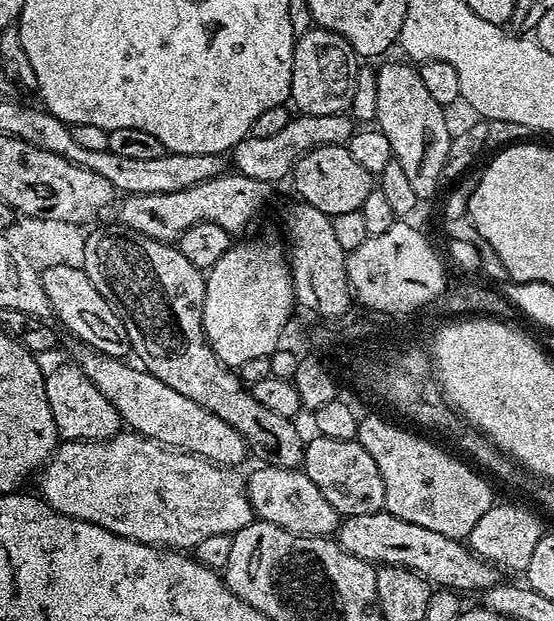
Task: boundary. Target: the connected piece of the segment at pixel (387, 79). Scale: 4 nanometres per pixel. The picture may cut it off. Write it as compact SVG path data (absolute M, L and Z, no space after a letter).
M404 63L385 64L376 69L379 106L375 124L387 142L391 142L393 158L403 166L403 174L407 174L407 182L411 182L418 201L425 202L443 184L451 131L445 121L446 109L435 102L435 98L431 98L431 93L423 87L420 71L412 63Z

